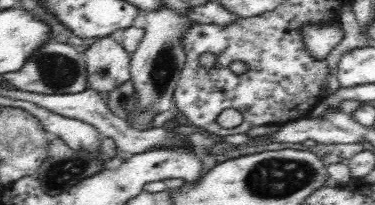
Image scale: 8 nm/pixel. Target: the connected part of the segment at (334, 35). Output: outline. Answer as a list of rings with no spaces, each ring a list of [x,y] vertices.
[[[340,21],[320,23],[319,25],[318,23],[315,25],[306,23],[301,26],[303,45],[315,60],[327,58],[334,46],[340,44],[342,38],[344,38],[344,29],[342,29]]]

